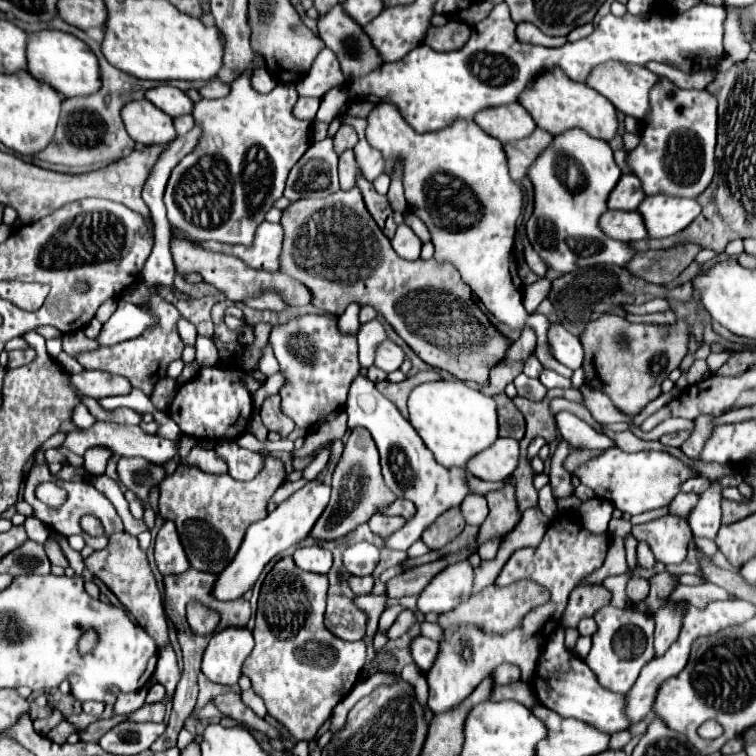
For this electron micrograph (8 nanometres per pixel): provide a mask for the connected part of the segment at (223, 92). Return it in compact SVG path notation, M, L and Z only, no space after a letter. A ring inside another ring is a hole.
M212 79L204 87L200 87L198 93L200 93L202 99L220 99L220 97L226 97L230 93L230 87L220 83L220 81L216 81L216 79Z

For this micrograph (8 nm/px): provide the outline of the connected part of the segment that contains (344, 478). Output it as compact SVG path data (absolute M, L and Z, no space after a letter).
M356 427L352 429L352 435L344 445L342 457L334 467L330 503L324 515L320 515L320 519L316 521L316 527L312 527L310 535L316 539L340 539L358 525L366 523L378 511L386 509L390 503L394 503L394 493L386 487L382 479L380 459L376 445L372 443L372 435L368 435L364 427Z

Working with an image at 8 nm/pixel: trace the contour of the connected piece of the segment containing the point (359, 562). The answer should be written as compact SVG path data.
M360 541L352 547L346 547L344 553L342 553L342 559L344 559L344 567L355 576L367 576L372 575L374 567L378 565L378 559L380 559L380 551L366 543L366 541Z

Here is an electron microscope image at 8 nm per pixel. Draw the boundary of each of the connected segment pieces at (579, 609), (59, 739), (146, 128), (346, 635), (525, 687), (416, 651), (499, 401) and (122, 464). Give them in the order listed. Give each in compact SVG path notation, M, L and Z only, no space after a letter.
M580 585L570 594L568 607L562 615L564 627L577 628L580 620L586 617L593 617L595 611L608 605L610 591L602 585Z
M62 721L62 723L56 725L56 727L54 727L46 737L50 737L54 743L64 743L64 741L68 739L70 733L76 733L76 727L70 725L68 721Z
M148 99L126 103L122 119L128 135L140 145L166 145L176 139L172 117L154 107Z
M344 595L328 597L328 613L324 613L324 625L340 639L362 639L366 629L366 615Z
M516 681L516 683L510 683L510 685L496 685L490 699L492 701L512 699L512 701L518 701L518 703L526 705L528 709L538 703L534 693L532 693L532 687L528 683L522 683L522 681Z
M418 635L410 641L410 655L414 659L414 663L420 667L420 671L428 671L428 667L432 667L436 655L438 655L438 645L436 641Z
M506 393L496 395L496 409L498 409L498 423L500 423L500 437L512 437L520 441L524 437L524 415L516 409L516 405L506 397Z
M120 457L118 461L118 473L126 489L134 491L142 501L146 501L144 521L148 525L148 531L154 527L154 513L148 505L148 493L154 485L160 485L164 479L164 467L154 465L142 457Z

